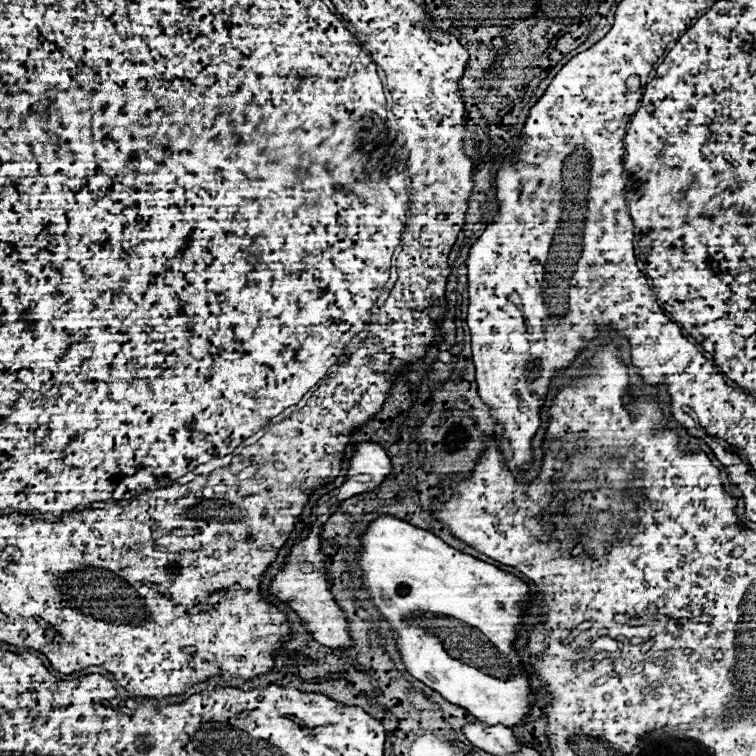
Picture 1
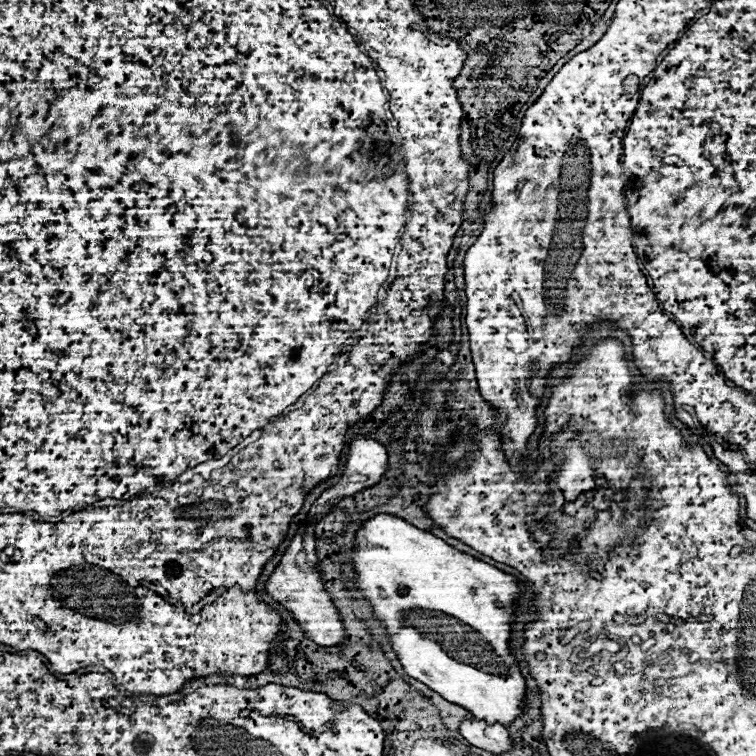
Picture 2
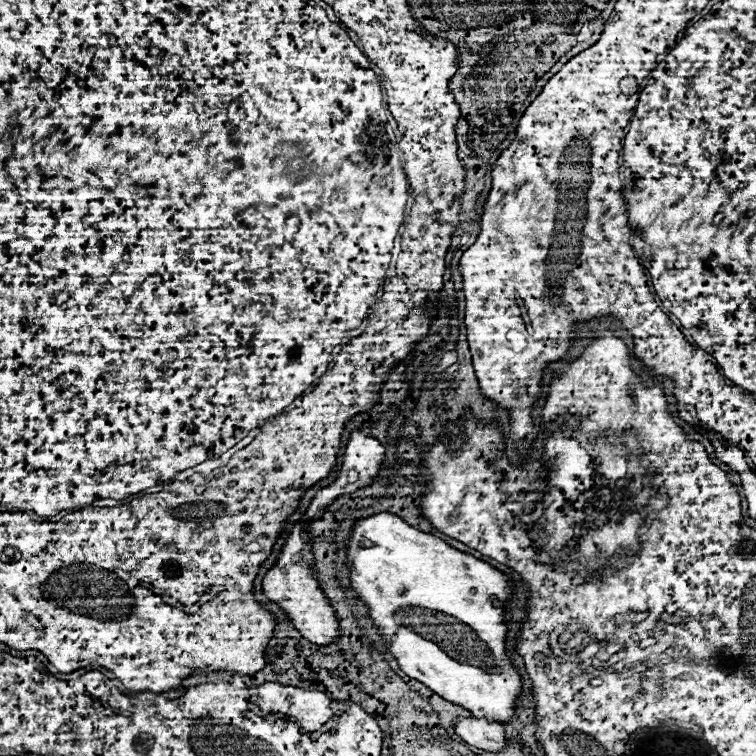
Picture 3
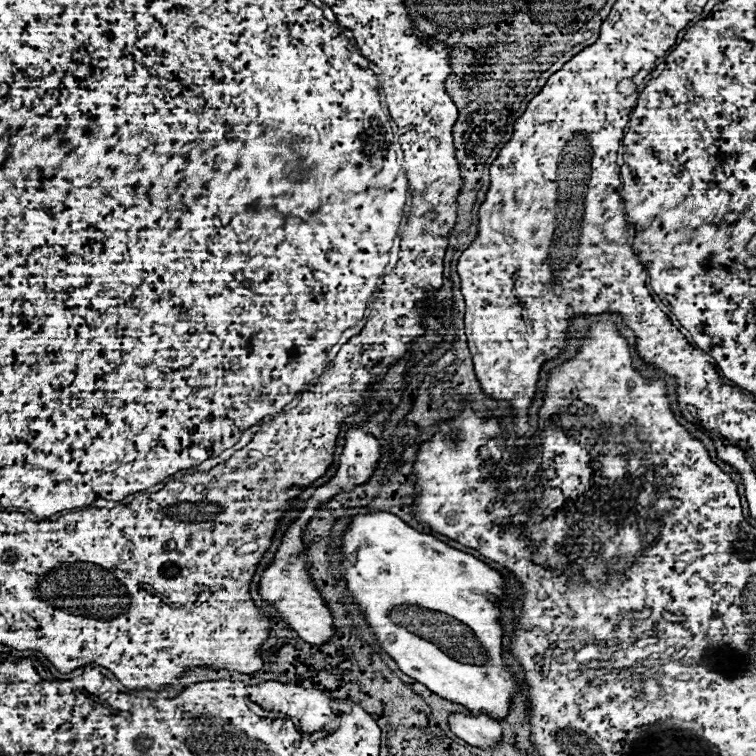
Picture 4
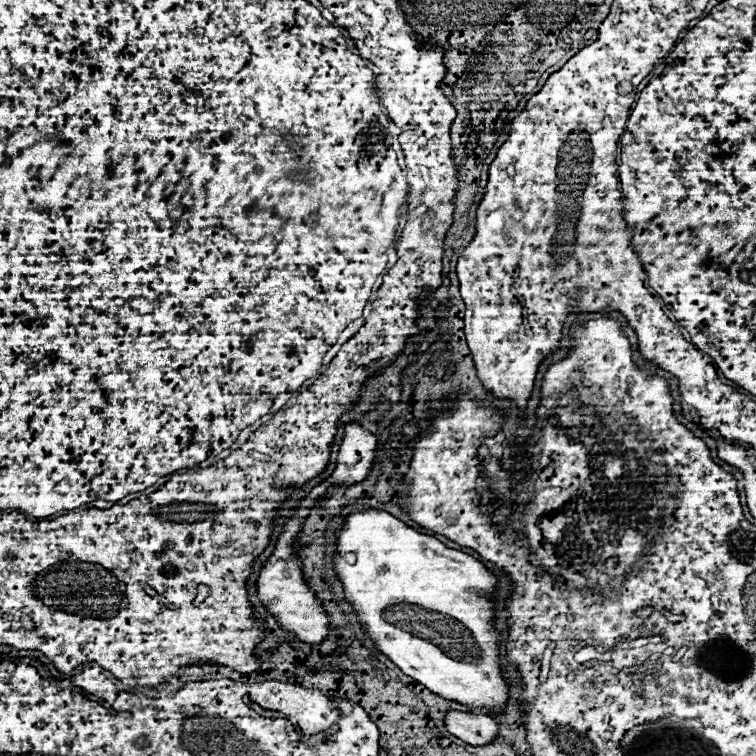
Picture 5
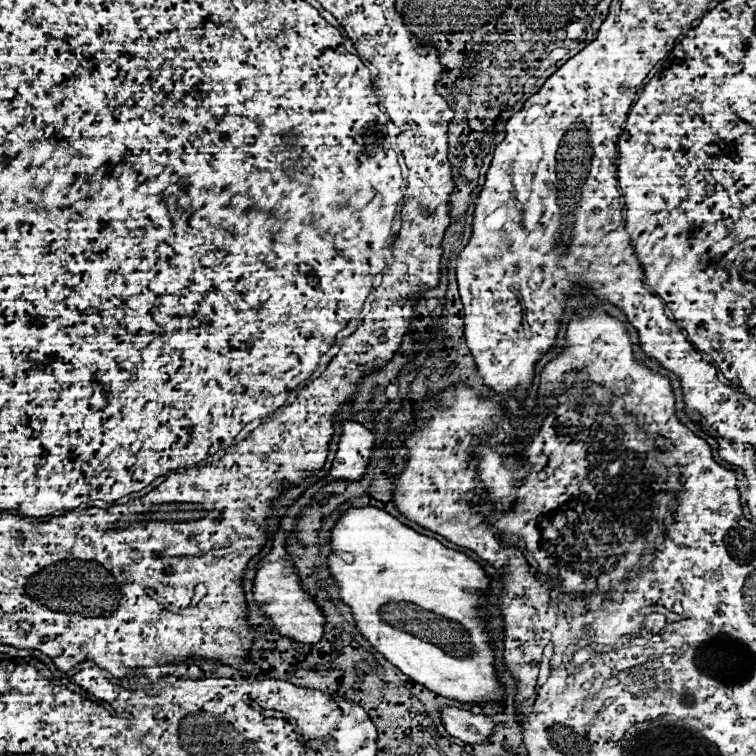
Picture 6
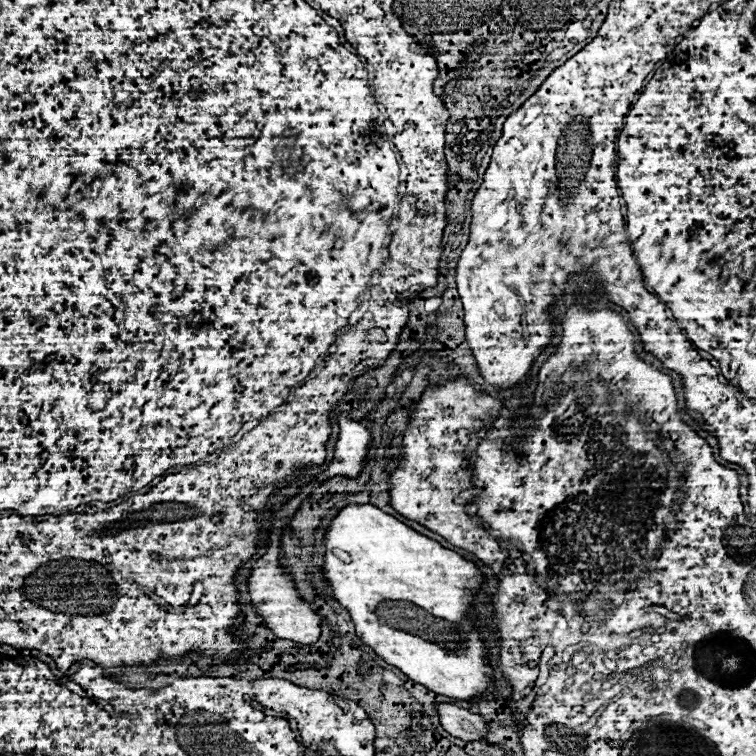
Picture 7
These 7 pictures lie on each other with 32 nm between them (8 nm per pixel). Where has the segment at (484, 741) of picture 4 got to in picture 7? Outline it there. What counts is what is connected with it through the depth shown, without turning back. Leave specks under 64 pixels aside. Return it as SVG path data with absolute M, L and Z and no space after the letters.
M440 704L438 714L440 714L440 724L454 738L460 738L464 742L478 742L484 740L484 736L488 734L490 726L480 714L472 714L470 710L452 704Z

